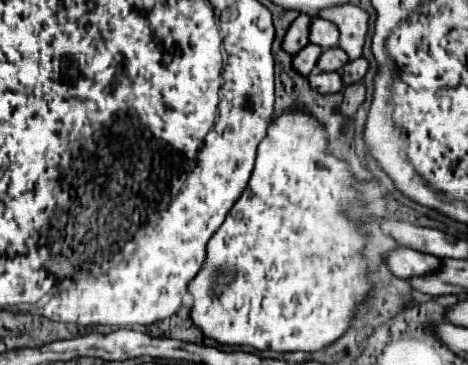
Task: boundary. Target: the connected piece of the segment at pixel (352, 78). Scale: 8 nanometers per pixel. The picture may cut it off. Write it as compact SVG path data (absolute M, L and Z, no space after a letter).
M356 59L356 61L350 61L342 67L342 83L344 83L344 89L352 83L358 83L364 73L368 69L368 61L366 59Z

